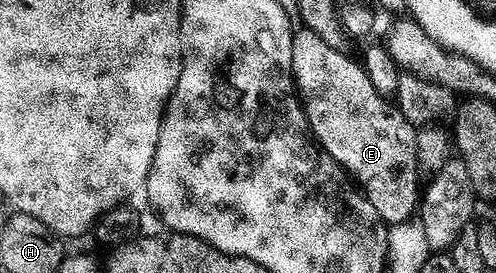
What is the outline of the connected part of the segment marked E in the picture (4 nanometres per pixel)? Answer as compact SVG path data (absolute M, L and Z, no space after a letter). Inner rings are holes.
M299 27L292 38L294 87L306 111L311 137L323 153L334 159L347 177L361 189L366 200L372 202L381 223L387 226L407 223L420 204L420 169L416 158L418 128L404 118L394 102L379 94L376 86L368 82L368 74L362 69L361 63L346 54L343 49L328 46L328 42L304 27Z

